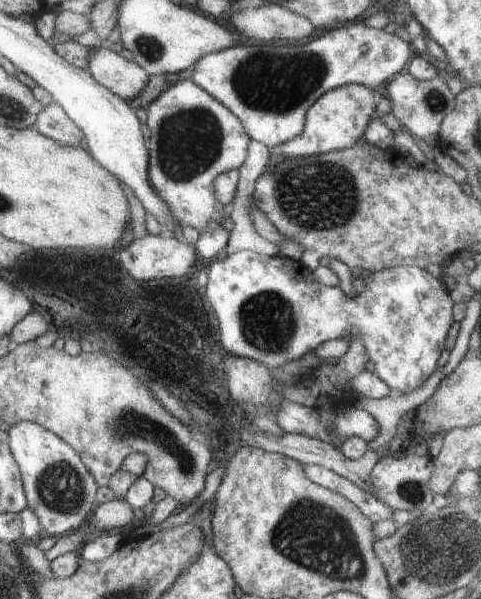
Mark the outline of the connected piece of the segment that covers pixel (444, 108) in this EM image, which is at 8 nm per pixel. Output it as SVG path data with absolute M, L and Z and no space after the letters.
M406 70L394 74L385 85L384 95L392 102L392 113L400 120L403 128L407 128L413 136L421 138L429 146L435 149L439 142L440 126L442 120L455 108L456 95L449 88L444 76L438 74L428 81L420 81L413 78Z

